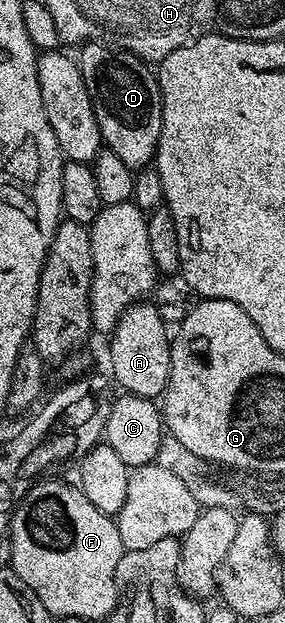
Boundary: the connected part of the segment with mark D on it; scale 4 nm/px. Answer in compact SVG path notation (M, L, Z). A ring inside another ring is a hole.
M102 40L91 41L78 50L79 70L85 79L85 87L91 92L93 111L97 115L97 125L103 136L103 144L113 151L126 165L136 171L150 166L155 160L155 148L161 135L161 87L156 70L143 58L127 49L114 48Z

